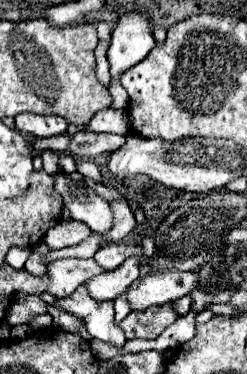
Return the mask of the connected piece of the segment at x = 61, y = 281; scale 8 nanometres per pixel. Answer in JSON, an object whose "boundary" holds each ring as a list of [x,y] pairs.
{"boundary":[[[94,258],[54,260],[48,264],[48,270],[46,270],[46,276],[50,280],[46,292],[56,298],[70,296],[78,288],[78,284],[84,284],[86,280],[90,280],[92,276],[98,276],[102,272],[104,272],[104,268],[100,268],[100,264],[96,264]]]}

